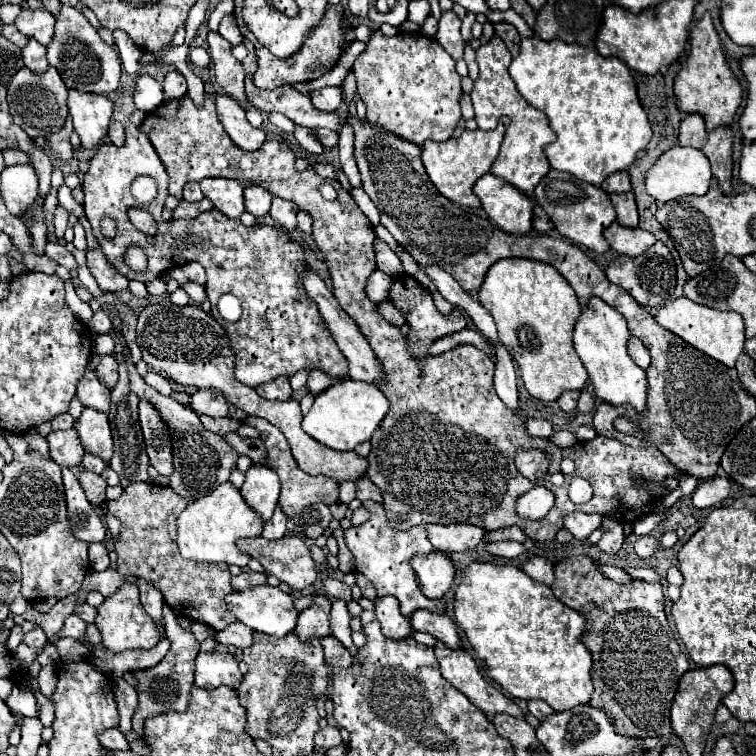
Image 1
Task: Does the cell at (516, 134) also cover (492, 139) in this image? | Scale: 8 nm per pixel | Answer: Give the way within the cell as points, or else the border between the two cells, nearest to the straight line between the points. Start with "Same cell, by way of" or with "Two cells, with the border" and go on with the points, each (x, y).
Two cells, with the border (478, 128), (482, 130), (495, 129), (502, 116), (507, 116), (510, 119), (500, 146), (499, 155), (497, 155), (497, 159), (495, 159), (490, 172)

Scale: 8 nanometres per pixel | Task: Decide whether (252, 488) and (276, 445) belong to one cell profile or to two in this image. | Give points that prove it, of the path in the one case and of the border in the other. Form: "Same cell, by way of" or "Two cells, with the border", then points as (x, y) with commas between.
Two cells, with the border (266, 464), (267, 467), (270, 467), (271, 469), (274, 469), (277, 472), (277, 475), (280, 479), (280, 497), (278, 500), (278, 504)

